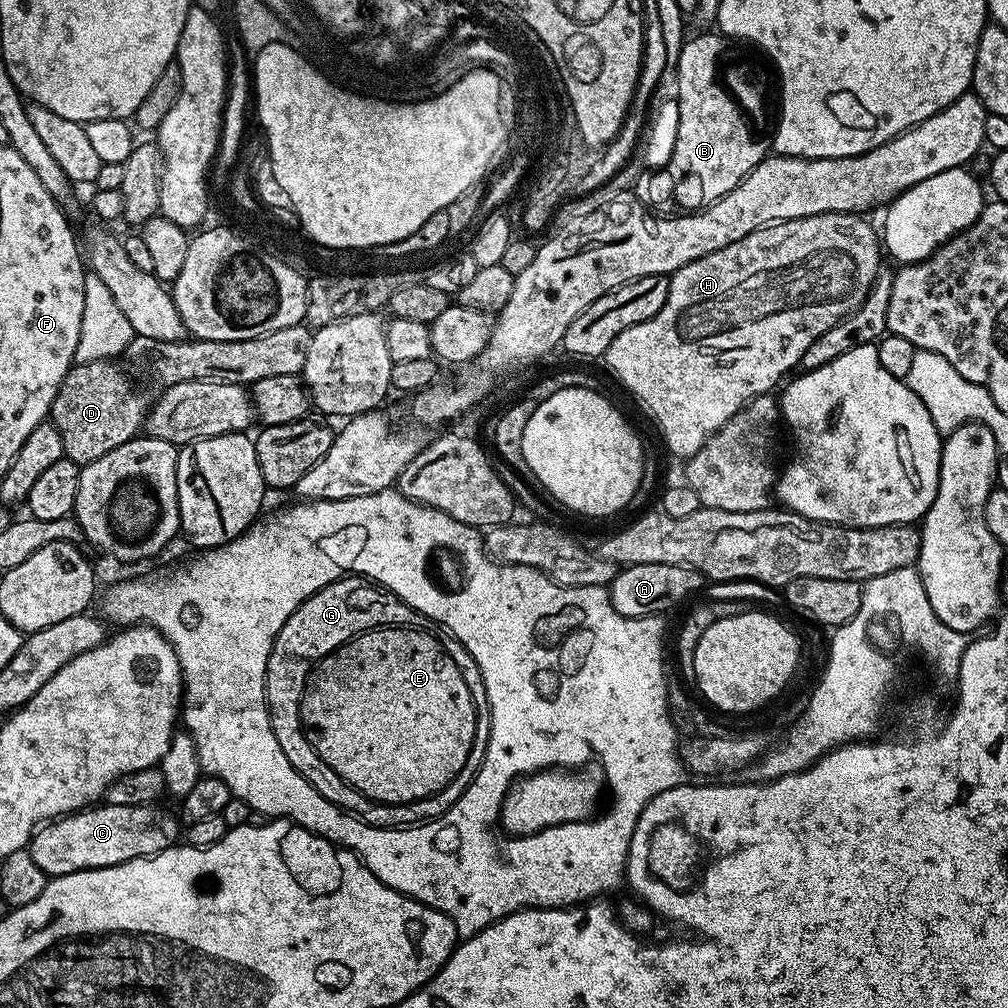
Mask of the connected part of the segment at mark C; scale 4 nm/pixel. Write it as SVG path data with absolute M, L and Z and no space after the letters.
M104 802L69 812L67 816L37 827L26 850L49 878L91 868L109 868L139 856L153 856L173 847L179 841L176 839L182 836L181 821L173 813L172 817L156 807L160 806L118 806Z

